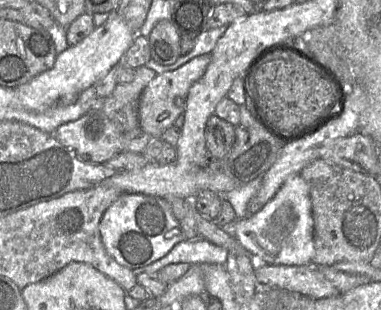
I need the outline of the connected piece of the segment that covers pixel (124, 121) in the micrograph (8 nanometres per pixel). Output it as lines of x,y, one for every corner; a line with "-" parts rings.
145,67
136,69
131,83
118,84
112,94
105,99
102,111
123,132
140,127
139,101
146,86
157,76
156,72

